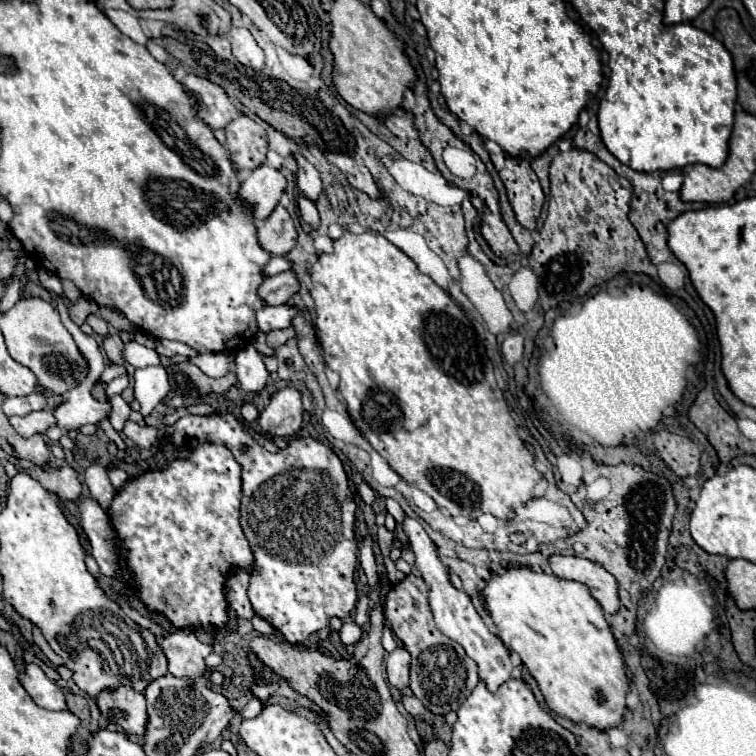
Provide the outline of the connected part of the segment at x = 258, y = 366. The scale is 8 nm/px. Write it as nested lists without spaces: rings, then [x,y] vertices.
[[[245,345],[237,351],[235,357],[235,375],[237,385],[243,391],[261,391],[269,379],[269,373],[263,365],[261,355],[255,351],[253,345]]]

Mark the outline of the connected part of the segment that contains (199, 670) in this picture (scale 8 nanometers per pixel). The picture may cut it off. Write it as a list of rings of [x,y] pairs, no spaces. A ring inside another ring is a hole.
[[[175,631],[161,639],[163,653],[169,655],[169,671],[177,671],[183,667],[183,677],[199,677],[205,675],[205,657],[213,651],[211,645],[199,641],[193,631]],[[199,657],[199,663],[195,659]]]

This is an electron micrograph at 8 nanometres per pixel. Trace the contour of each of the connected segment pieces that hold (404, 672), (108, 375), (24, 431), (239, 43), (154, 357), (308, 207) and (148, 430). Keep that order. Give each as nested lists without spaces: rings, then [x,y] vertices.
[[[397,647],[389,653],[385,667],[389,683],[403,693],[409,687],[409,653],[403,647]]]
[[[110,364],[110,366],[107,366],[105,368],[105,371],[102,373],[101,377],[99,378],[99,382],[107,384],[116,377],[123,375],[126,375],[126,368],[124,365]]]
[[[29,413],[25,417],[11,417],[9,419],[13,429],[23,435],[25,439],[29,439],[35,433],[45,433],[49,427],[55,425],[55,417],[53,413]]]
[[[233,27],[231,33],[231,51],[233,51],[233,59],[245,67],[253,67],[255,71],[259,71],[263,67],[263,49],[255,43],[253,35],[247,29],[237,29]]]
[[[135,341],[125,343],[125,347],[123,347],[123,359],[125,359],[125,363],[133,365],[135,369],[149,367],[149,365],[159,365],[157,351],[149,349],[145,345],[139,345]]]
[[[299,193],[299,211],[301,211],[301,217],[303,217],[303,221],[307,223],[307,225],[311,225],[313,229],[317,229],[319,227],[319,213],[317,213],[317,207],[315,207],[315,203],[309,199],[309,197],[305,197],[303,193]]]
[[[125,421],[123,433],[131,441],[135,441],[139,447],[145,447],[145,449],[151,447],[155,443],[155,439],[157,439],[157,429],[155,427],[141,427],[141,425],[133,423],[133,421]]]

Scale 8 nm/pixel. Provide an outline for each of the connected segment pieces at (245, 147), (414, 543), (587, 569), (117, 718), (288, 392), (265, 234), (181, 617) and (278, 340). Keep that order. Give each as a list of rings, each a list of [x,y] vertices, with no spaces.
[[[241,115],[227,125],[225,137],[227,137],[225,147],[237,171],[255,169],[265,163],[267,153],[265,129],[247,115]]]
[[[405,517],[403,523],[401,523],[407,539],[409,539],[409,545],[415,553],[415,562],[427,587],[429,587],[429,605],[431,605],[431,611],[433,611],[433,617],[435,617],[435,623],[439,627],[439,631],[443,635],[447,635],[449,639],[457,641],[465,653],[477,663],[479,667],[479,681],[485,683],[485,687],[489,691],[497,691],[499,685],[503,685],[507,679],[511,679],[511,671],[513,671],[513,665],[511,665],[511,657],[509,657],[509,651],[505,649],[505,645],[499,641],[499,637],[495,637],[489,627],[485,625],[483,617],[477,613],[477,609],[473,607],[469,595],[465,591],[459,591],[455,589],[451,583],[449,583],[449,573],[445,569],[445,565],[439,561],[437,557],[437,551],[433,547],[433,541],[427,537],[425,529],[411,517]]]
[[[551,555],[549,567],[561,579],[583,583],[605,613],[617,613],[619,609],[617,581],[601,565],[575,555]]]
[[[115,687],[111,691],[101,691],[97,695],[97,707],[99,713],[115,723],[119,729],[143,735],[145,723],[147,723],[147,711],[145,711],[145,697],[139,691],[131,691],[131,687]]]
[[[287,387],[277,391],[271,397],[271,403],[259,413],[259,431],[265,439],[273,441],[275,437],[291,437],[299,431],[303,419],[301,395],[297,389]]]
[[[277,205],[275,211],[257,223],[259,245],[271,255],[287,255],[297,243],[297,231],[291,215]]]
[[[205,441],[201,443],[199,447],[195,447],[187,459],[173,459],[171,463],[167,463],[163,469],[153,469],[153,471],[147,471],[147,473],[141,473],[139,477],[133,477],[125,483],[123,489],[117,491],[107,515],[109,515],[109,527],[115,531],[115,547],[125,555],[125,563],[127,567],[131,569],[133,573],[133,579],[131,579],[131,585],[129,585],[129,597],[137,597],[139,601],[143,601],[143,605],[153,611],[153,613],[161,613],[165,615],[171,625],[175,629],[183,629],[183,627],[203,627],[203,629],[209,629],[209,627],[225,627],[227,625],[227,609],[229,609],[229,603],[227,603],[227,593],[225,593],[225,585],[227,585],[227,579],[229,575],[237,573],[237,571],[247,571],[251,573],[255,569],[255,557],[251,555],[251,545],[247,543],[247,537],[243,535],[243,529],[239,525],[239,507],[241,507],[241,467],[239,463],[235,461],[235,457],[231,455],[231,451],[219,443],[211,443],[211,441]]]
[[[289,327],[289,329],[281,329],[281,331],[271,331],[271,333],[267,333],[267,345],[271,347],[271,349],[277,349],[277,347],[281,347],[287,339],[291,339],[295,333],[293,333],[293,329]]]

